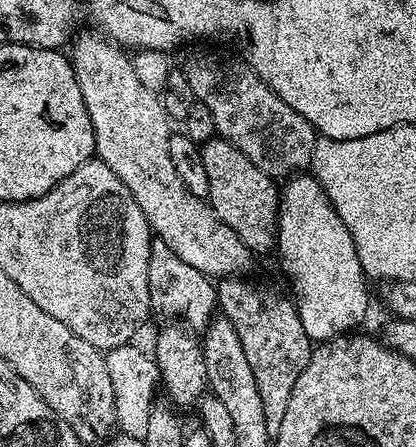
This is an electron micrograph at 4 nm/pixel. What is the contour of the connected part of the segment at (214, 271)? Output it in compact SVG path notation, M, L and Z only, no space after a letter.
M80 34L70 48L69 58L81 85L81 97L85 97L85 105L89 109L89 121L95 134L95 155L102 163L109 165L109 169L113 169L121 181L125 181L125 189L129 189L129 193L133 193L133 201L141 205L141 213L145 213L152 232L158 239L165 241L169 249L181 257L181 261L193 265L193 269L208 277L239 277L250 272L247 270L251 267L253 253L243 244L241 237L237 237L237 233L233 233L233 229L229 229L229 225L217 217L207 199L185 189L185 181L181 181L169 157L173 123L167 118L162 98L156 92L145 89L145 85L137 78L137 69L133 69L131 64L132 56L124 48L102 34L94 34Z

